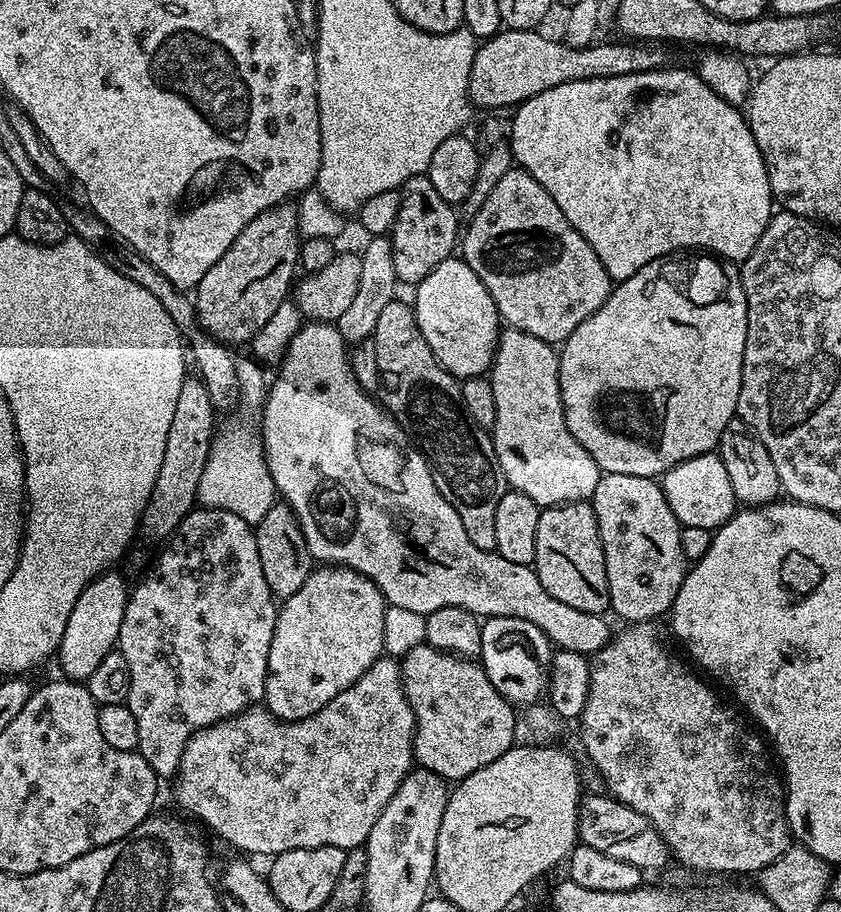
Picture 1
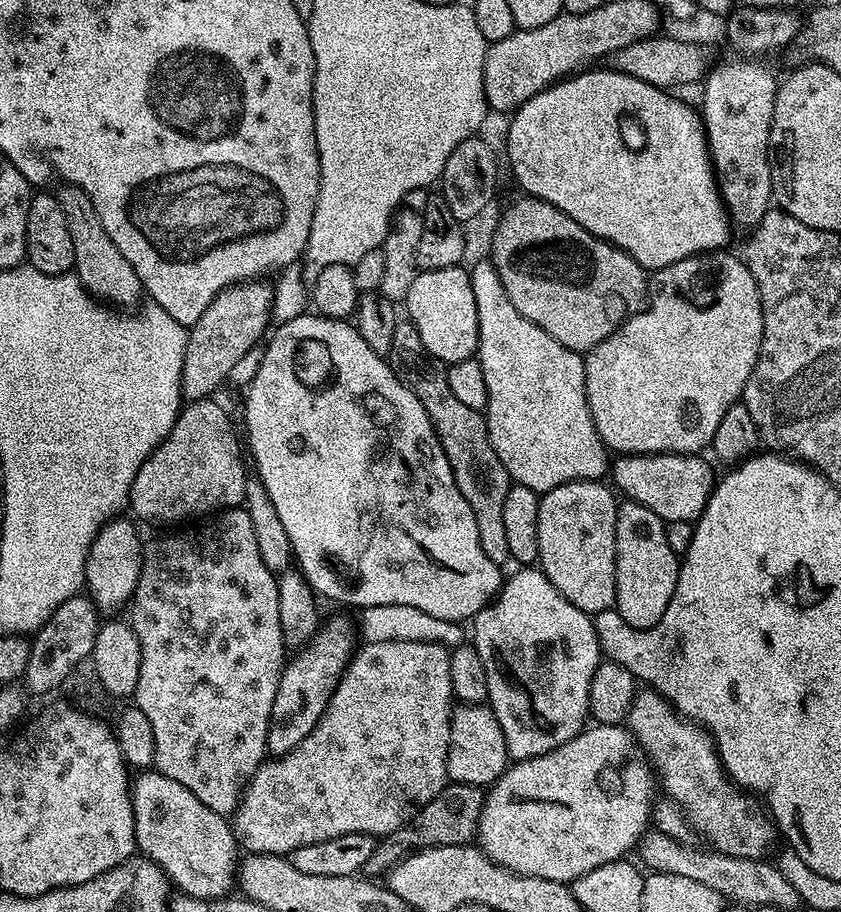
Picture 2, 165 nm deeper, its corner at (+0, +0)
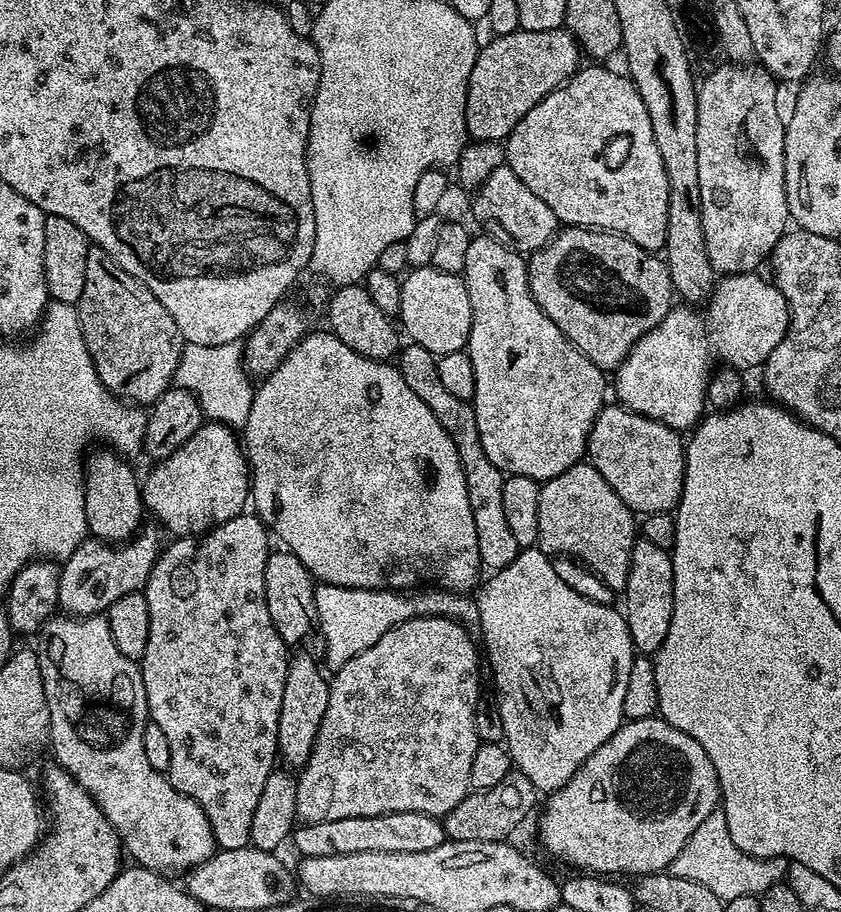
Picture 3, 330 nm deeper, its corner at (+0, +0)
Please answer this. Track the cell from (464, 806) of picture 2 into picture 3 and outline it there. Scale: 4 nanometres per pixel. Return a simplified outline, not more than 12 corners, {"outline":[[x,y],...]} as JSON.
{"outline":[[513,768],[443,817],[451,841],[505,841],[539,791]]}

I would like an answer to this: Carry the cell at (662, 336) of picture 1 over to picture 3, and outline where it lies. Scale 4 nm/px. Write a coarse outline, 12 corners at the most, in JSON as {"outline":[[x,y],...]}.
{"outline":[[724,276],[704,316],[676,306],[615,369],[615,399],[681,434],[706,412],[712,356],[759,369],[788,303]]}

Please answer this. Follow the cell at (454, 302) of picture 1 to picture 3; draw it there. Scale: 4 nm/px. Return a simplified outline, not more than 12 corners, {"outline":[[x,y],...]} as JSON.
{"outline":[[431,266],[403,277],[398,320],[437,358],[467,349],[470,294]]}

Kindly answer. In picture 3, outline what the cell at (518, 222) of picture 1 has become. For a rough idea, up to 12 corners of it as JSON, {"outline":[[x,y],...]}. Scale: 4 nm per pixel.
{"outline":[[561,227],[534,302],[601,370],[674,307],[667,263]]}

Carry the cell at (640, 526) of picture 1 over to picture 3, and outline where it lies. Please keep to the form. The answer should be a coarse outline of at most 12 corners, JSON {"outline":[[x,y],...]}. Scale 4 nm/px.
{"outline":[[637,539],[622,599],[633,649],[654,654],[670,634],[669,549]]}

